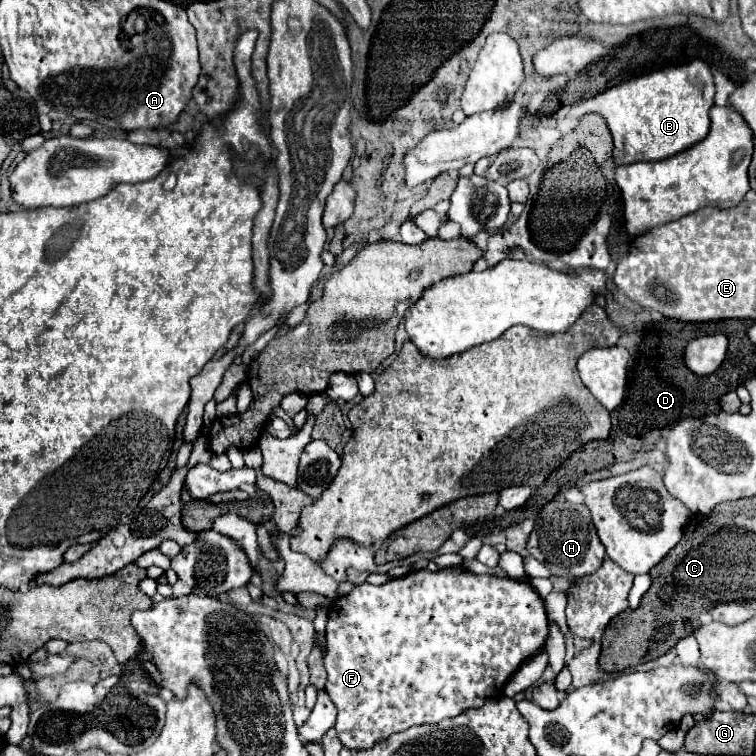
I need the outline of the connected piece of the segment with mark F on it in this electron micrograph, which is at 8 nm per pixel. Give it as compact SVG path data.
M453 566L453 568L443 568L437 572L429 570L413 570L403 578L389 580L381 586L373 584L361 584L353 592L339 596L333 606L329 608L329 622L327 622L327 654L325 654L325 668L327 668L327 684L325 690L331 696L335 708L337 708L337 736L343 742L343 746L351 750L367 750L375 742L389 738L395 732L403 732L415 724L435 724L441 722L443 718L453 718L459 712L467 708L479 708L483 706L485 698L499 696L503 692L505 682L509 676L521 666L523 660L533 656L547 638L547 626L549 620L545 616L545 606L539 594L533 590L533 586L527 586L525 582L515 582L515 580L501 580L485 574L473 574L463 566Z

